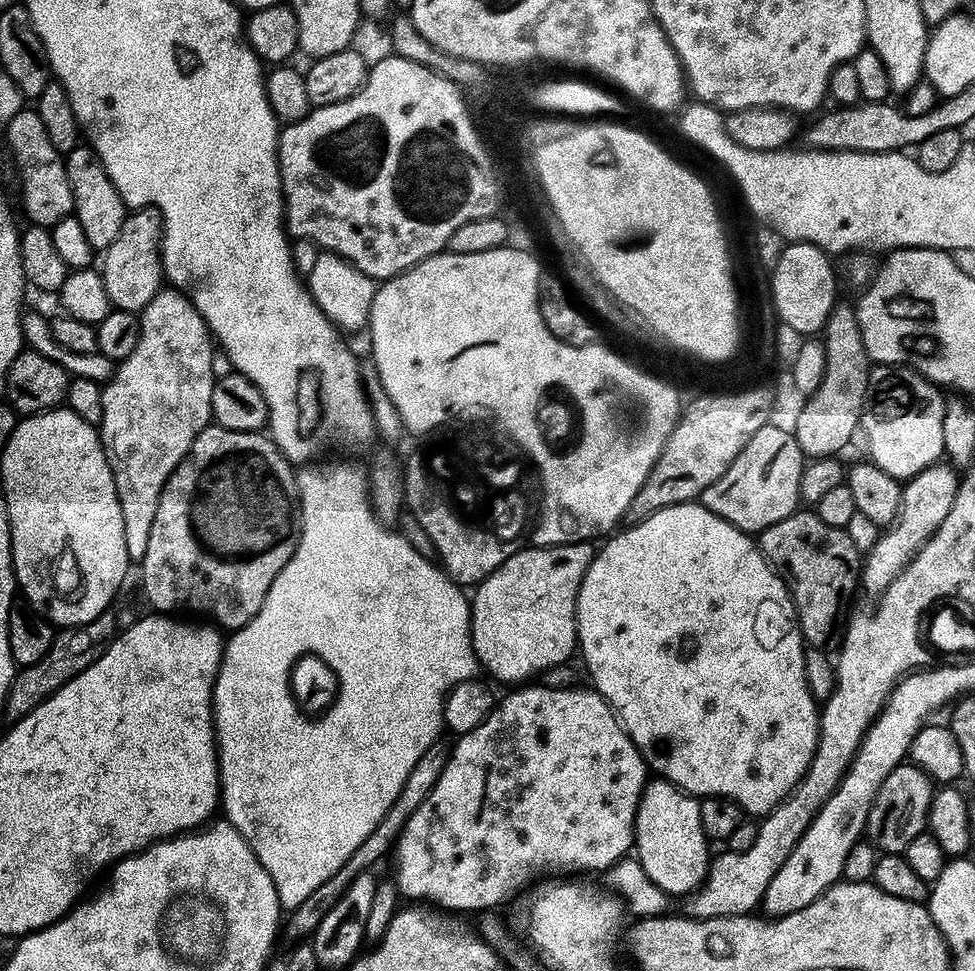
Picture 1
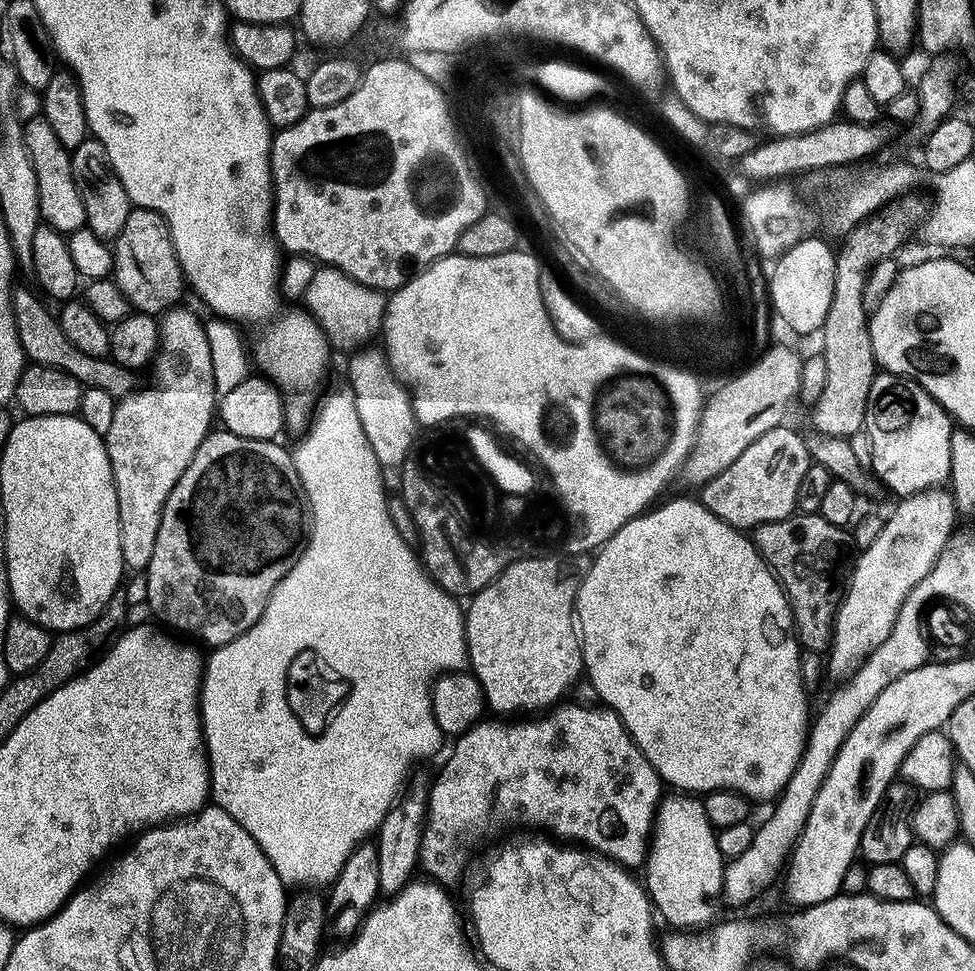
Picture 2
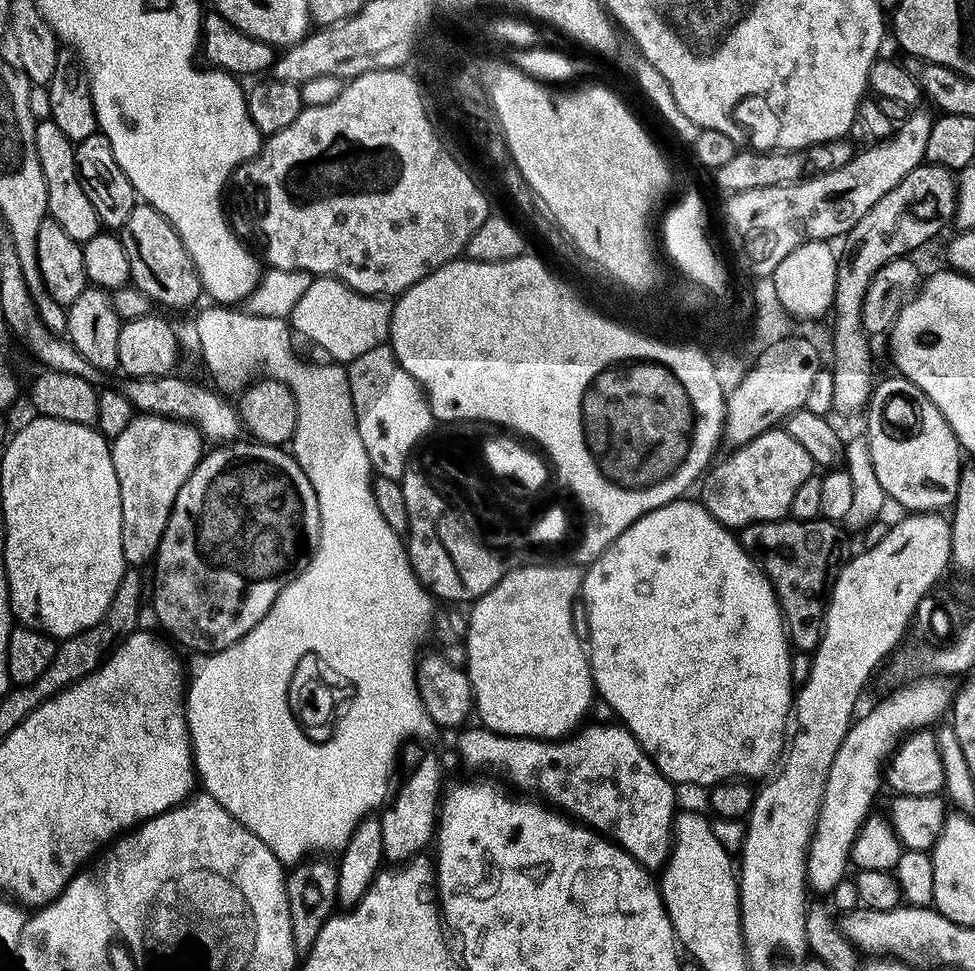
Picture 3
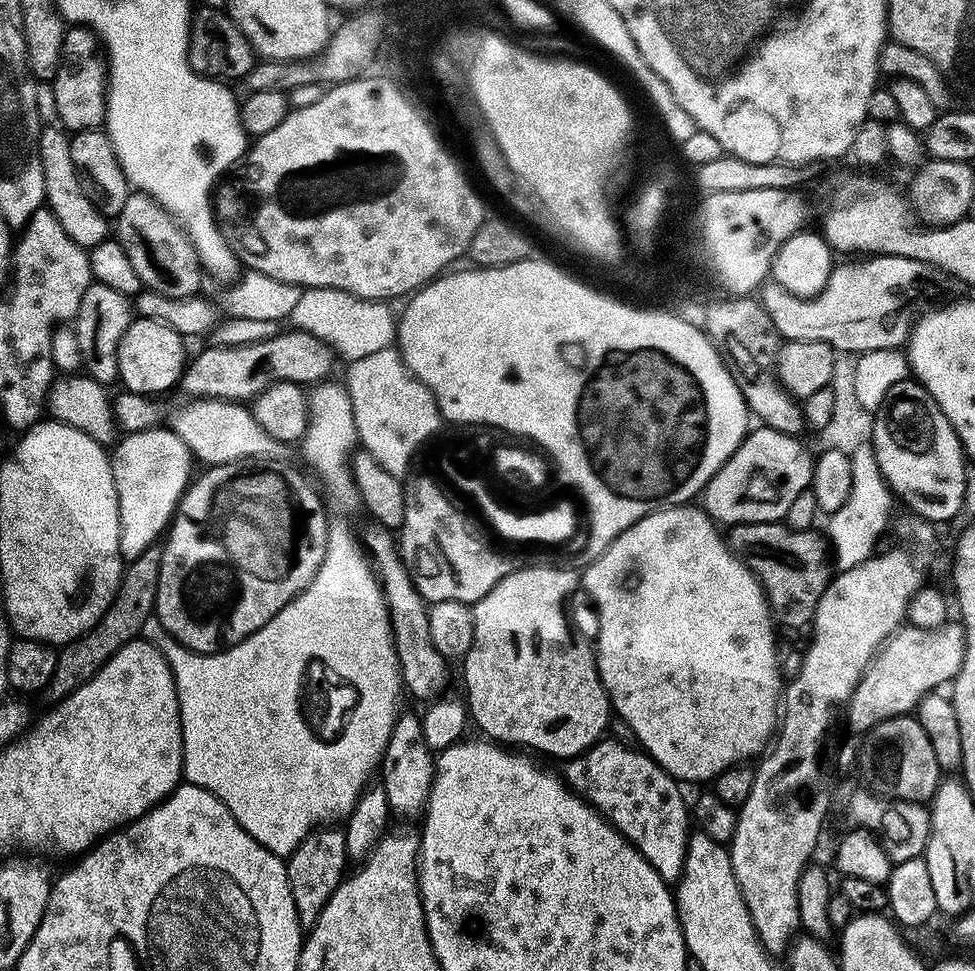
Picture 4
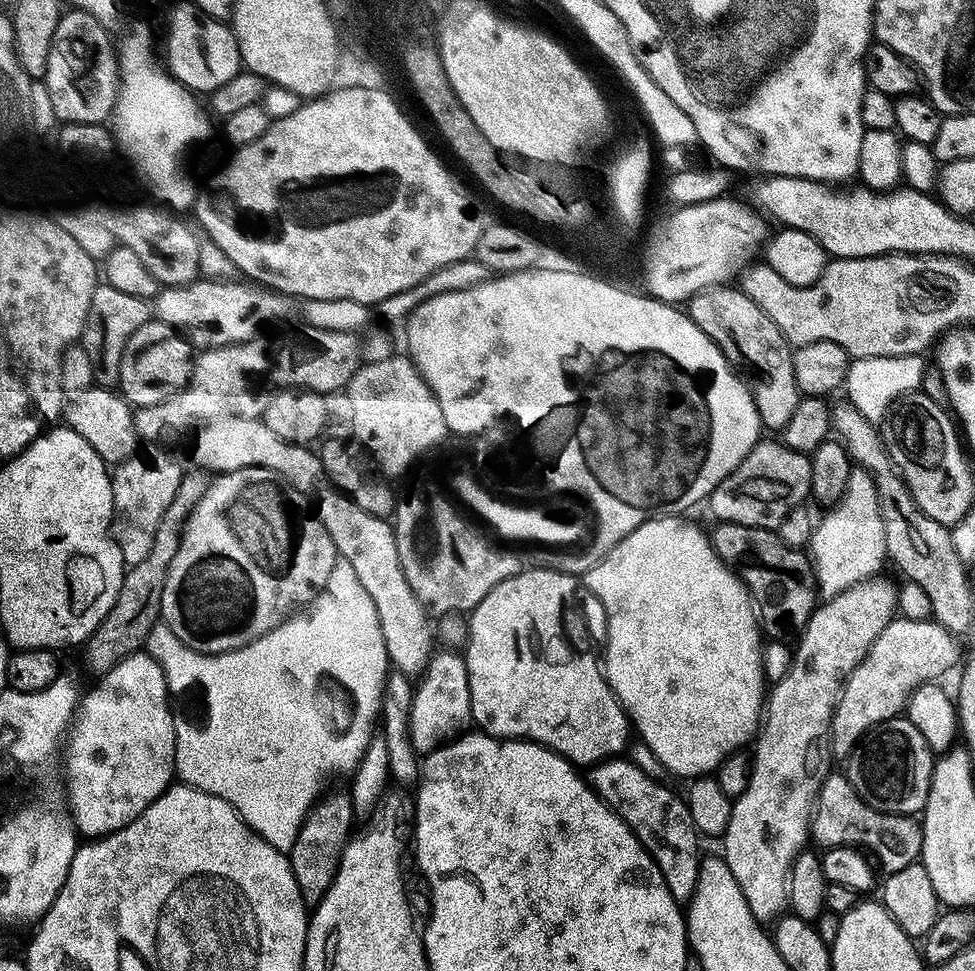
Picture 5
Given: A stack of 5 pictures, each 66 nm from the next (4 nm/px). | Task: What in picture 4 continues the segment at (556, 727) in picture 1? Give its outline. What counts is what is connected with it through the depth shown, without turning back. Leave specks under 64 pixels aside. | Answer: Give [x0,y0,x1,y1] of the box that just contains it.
[562,738,690,886]

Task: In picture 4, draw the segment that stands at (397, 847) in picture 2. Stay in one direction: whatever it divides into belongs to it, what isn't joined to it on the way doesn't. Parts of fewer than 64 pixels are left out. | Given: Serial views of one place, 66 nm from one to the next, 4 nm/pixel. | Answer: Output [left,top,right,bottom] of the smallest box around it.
[380,710,435,819]

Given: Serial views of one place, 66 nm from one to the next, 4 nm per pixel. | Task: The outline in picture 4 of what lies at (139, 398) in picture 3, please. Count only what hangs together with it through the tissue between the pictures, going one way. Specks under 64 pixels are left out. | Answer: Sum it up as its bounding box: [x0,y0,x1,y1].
[166,398,281,465]

